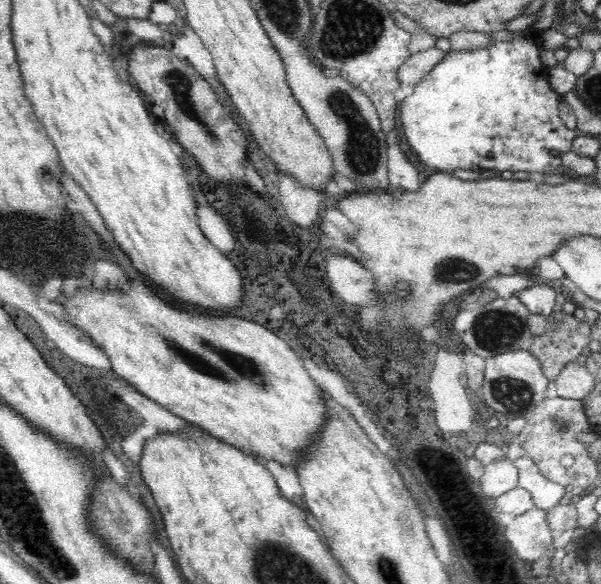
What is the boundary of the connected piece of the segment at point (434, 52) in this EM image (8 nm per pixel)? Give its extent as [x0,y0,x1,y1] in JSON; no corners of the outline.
[397,46,447,85]

